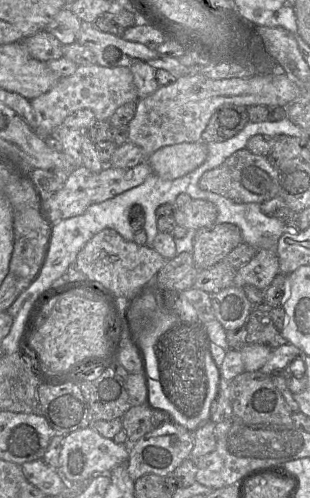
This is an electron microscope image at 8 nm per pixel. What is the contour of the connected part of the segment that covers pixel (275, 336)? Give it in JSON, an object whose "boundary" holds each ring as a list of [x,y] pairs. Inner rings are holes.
{"boundary":[[[266,303],[254,305],[247,318],[247,344],[257,344],[276,349],[289,343],[275,327],[270,317],[273,308]]]}

